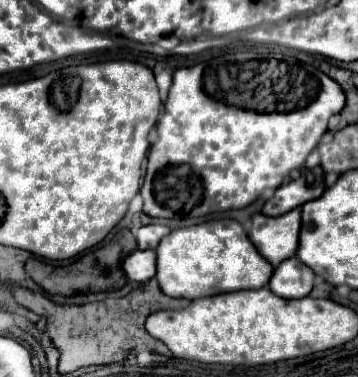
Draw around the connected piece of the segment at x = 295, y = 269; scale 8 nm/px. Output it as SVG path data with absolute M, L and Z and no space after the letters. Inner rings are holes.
M290 257L282 261L268 283L270 291L284 299L300 299L312 291L312 269L308 269L298 257Z

